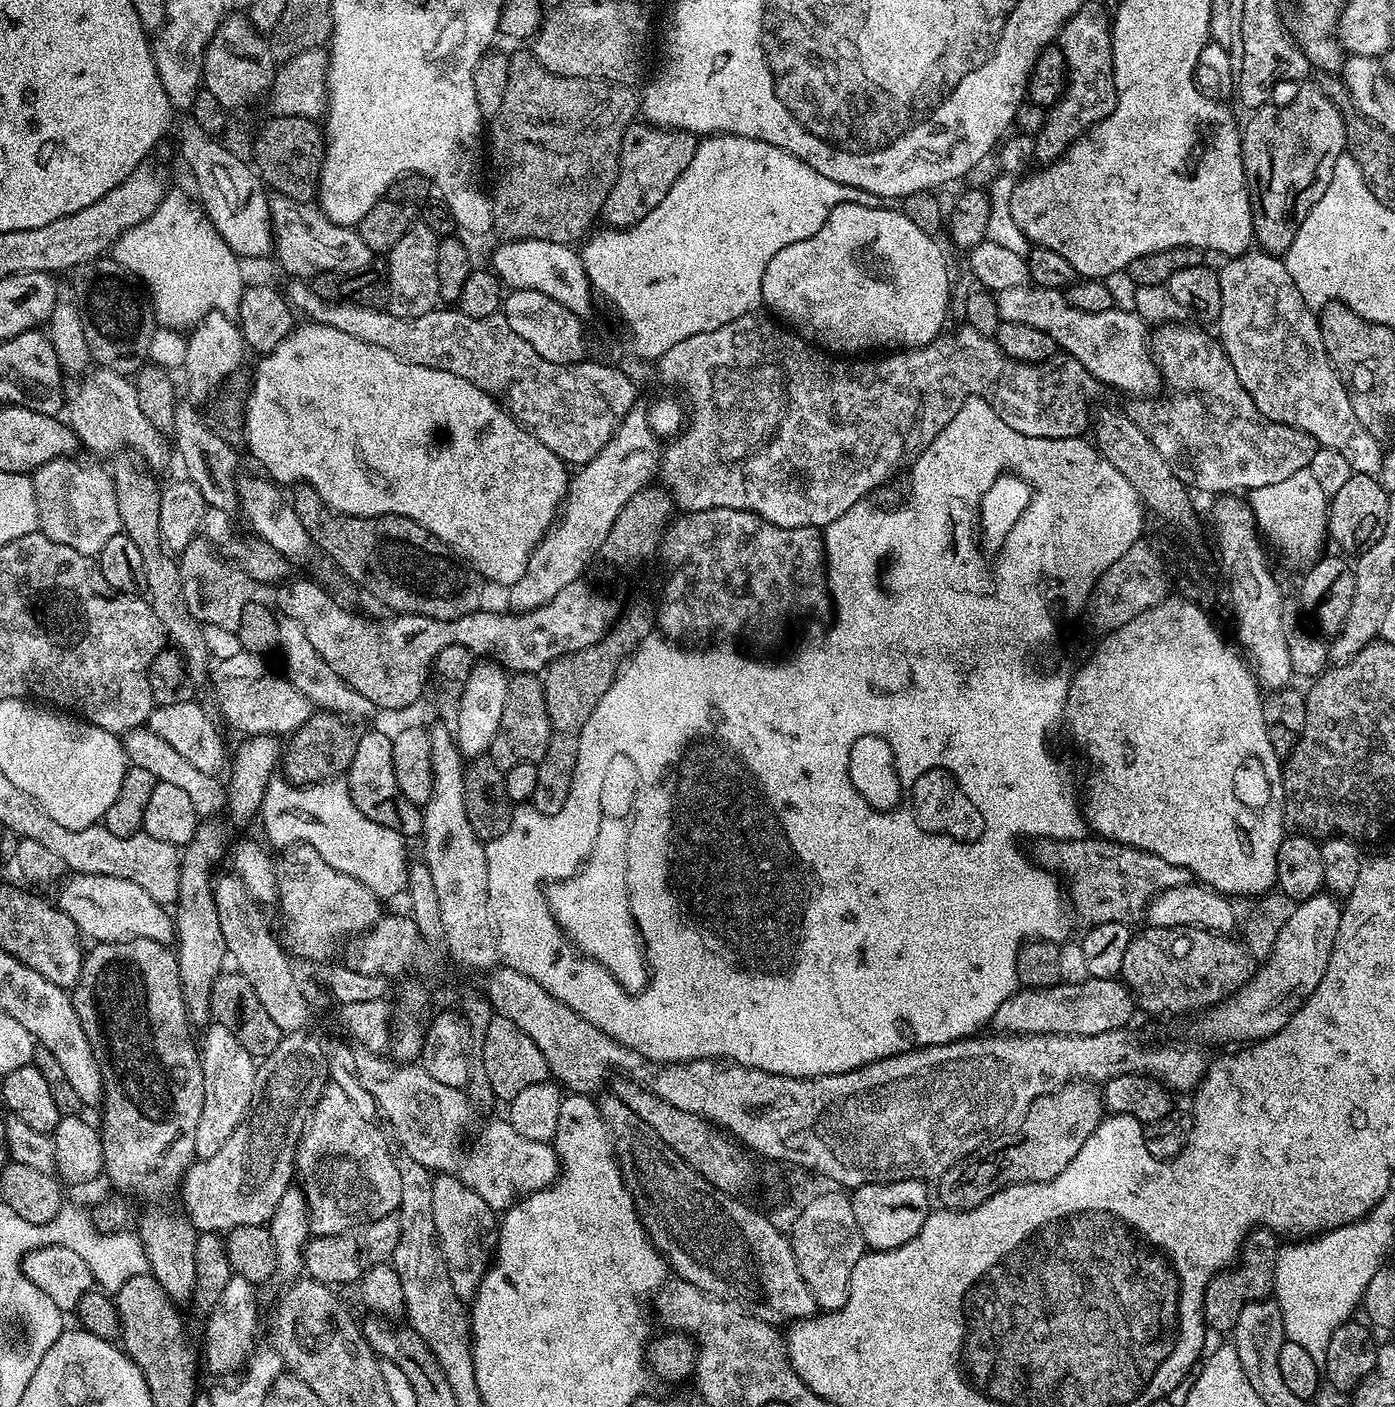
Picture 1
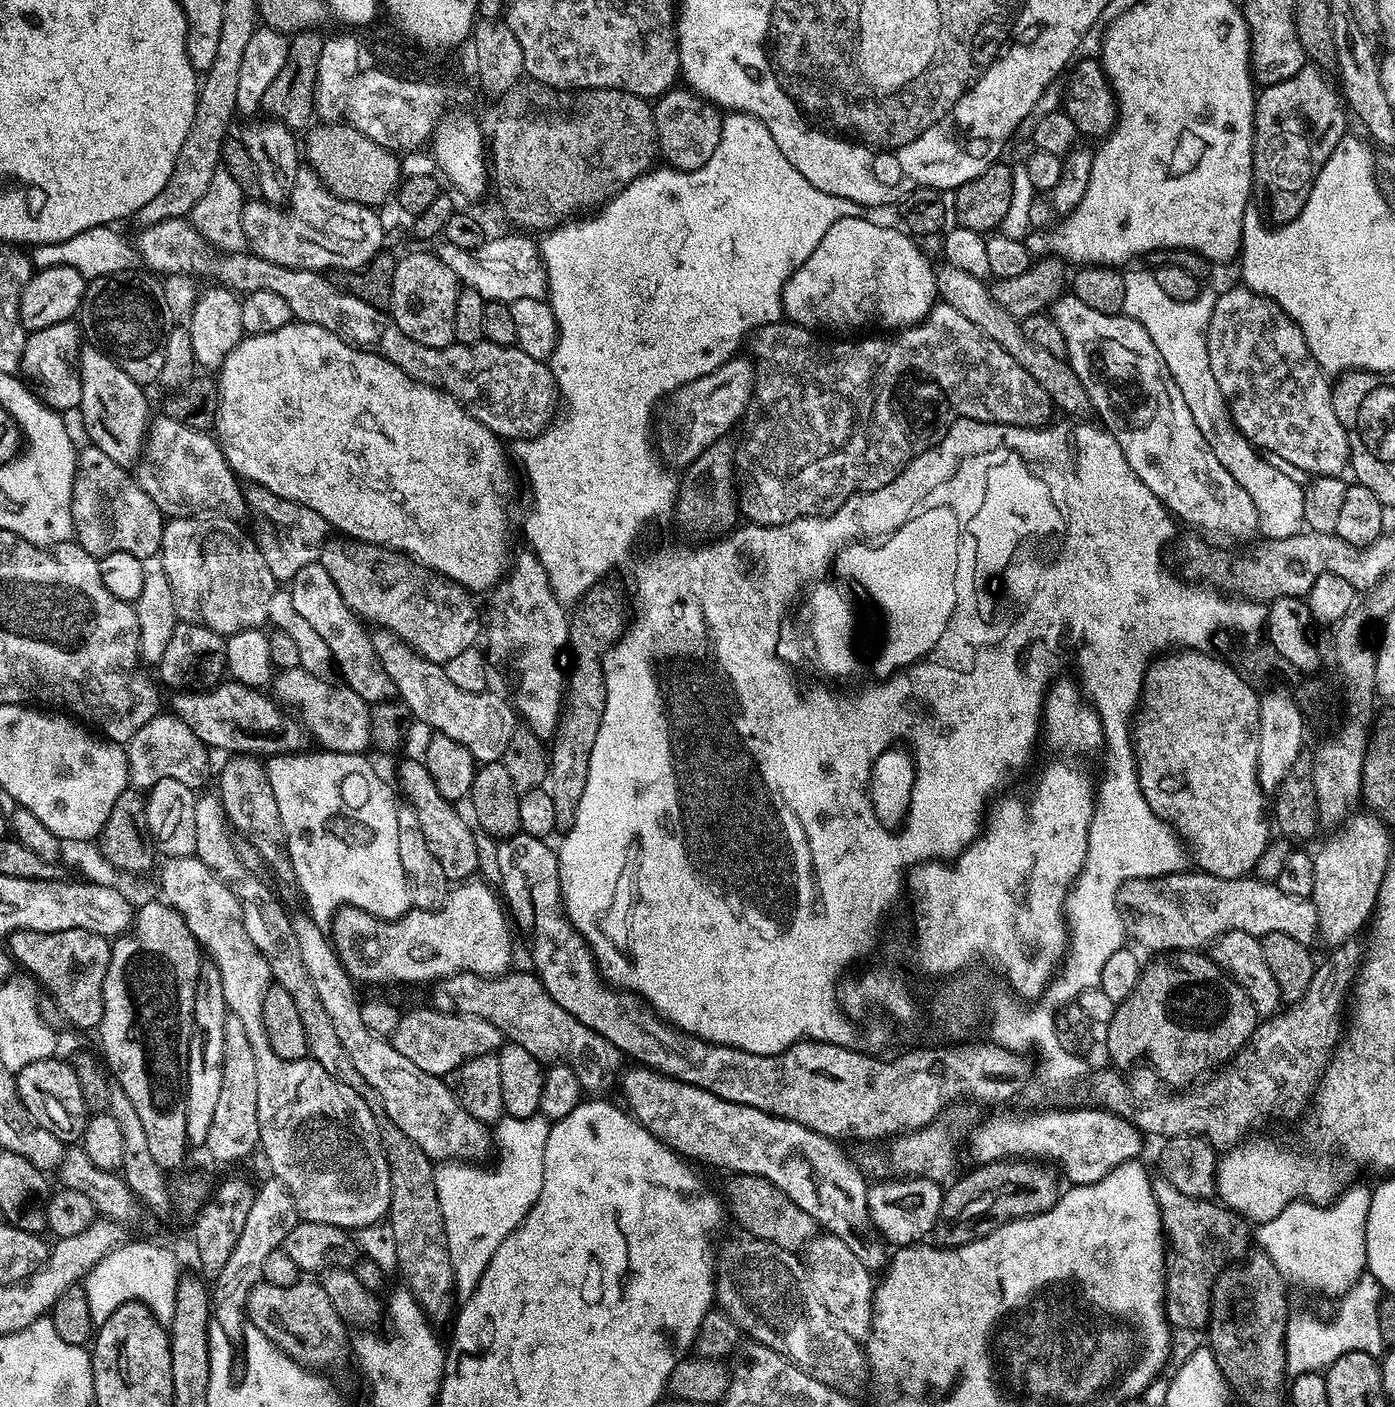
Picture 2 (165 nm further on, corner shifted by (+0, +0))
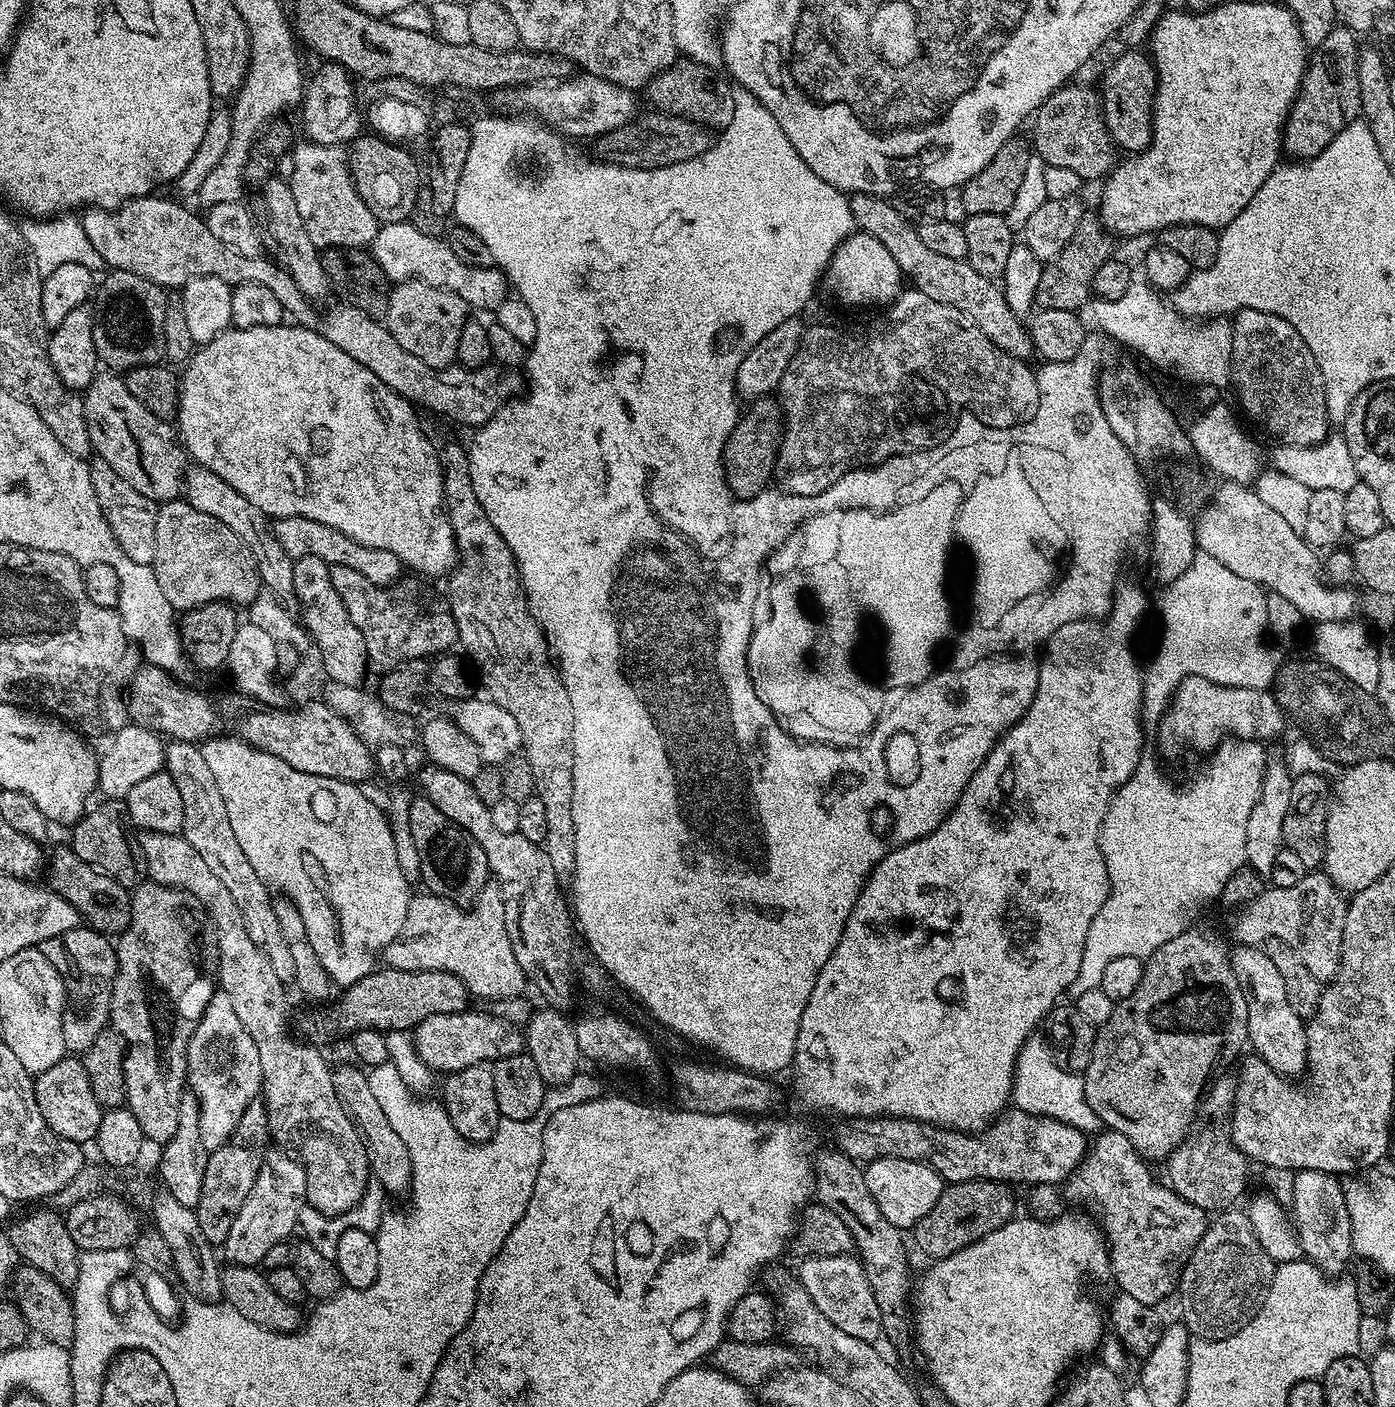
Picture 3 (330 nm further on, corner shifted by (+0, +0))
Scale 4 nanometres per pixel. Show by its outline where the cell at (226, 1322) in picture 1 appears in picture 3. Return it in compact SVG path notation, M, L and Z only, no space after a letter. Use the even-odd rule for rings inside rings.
M276 1151L265 1152L262 1170L258 1170L258 1178L254 1178L250 1195L246 1202L242 1202L242 1210L238 1210L234 1226L230 1226L230 1234L226 1234L222 1251L223 1259L228 1259L229 1265L237 1264L243 1268L260 1266L274 1246L287 1241L288 1235L297 1231L300 1212L306 1207L306 1170L291 1151Z

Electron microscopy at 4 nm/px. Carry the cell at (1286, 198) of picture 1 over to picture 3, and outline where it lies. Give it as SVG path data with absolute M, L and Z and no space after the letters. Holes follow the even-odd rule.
M1333 26L1330 34L1322 38L1320 44L1315 45L1308 61L1308 67L1304 73L1304 81L1300 83L1300 93L1292 104L1292 111L1288 115L1288 121L1284 125L1282 148L1288 152L1293 161L1307 162L1313 160L1322 150L1326 150L1334 138L1347 124L1361 115L1360 87L1358 86L1358 62L1360 61L1361 45L1356 44L1357 33L1347 26Z

